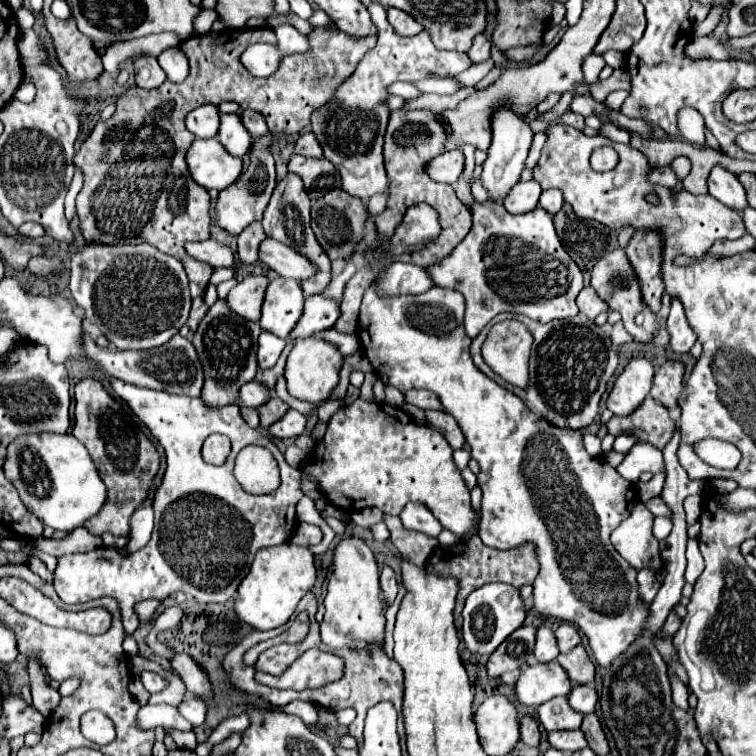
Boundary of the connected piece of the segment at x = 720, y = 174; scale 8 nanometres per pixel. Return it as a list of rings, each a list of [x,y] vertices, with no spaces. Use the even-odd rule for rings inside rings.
[[[723,166],[711,168],[707,186],[709,186],[709,194],[715,196],[717,200],[721,200],[723,204],[727,204],[729,208],[735,208],[739,212],[743,208],[747,208],[747,196],[745,196],[741,182],[737,180],[737,176],[733,172],[725,170]]]

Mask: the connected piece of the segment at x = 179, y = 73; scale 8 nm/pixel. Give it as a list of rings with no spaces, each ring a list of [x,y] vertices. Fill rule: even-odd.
[[[171,46],[159,54],[159,64],[165,70],[167,78],[173,82],[183,82],[189,76],[189,60],[181,46]]]

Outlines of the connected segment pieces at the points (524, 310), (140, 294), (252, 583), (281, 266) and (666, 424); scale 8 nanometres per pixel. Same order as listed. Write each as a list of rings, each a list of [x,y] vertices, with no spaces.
[[[465,146],[465,170],[455,184],[457,196],[473,208],[473,228],[455,246],[455,250],[429,266],[427,272],[437,286],[459,290],[465,298],[465,334],[475,338],[481,328],[501,312],[513,312],[529,316],[541,324],[551,320],[563,320],[579,314],[575,304],[577,294],[583,288],[583,272],[565,252],[553,218],[545,208],[537,206],[527,214],[509,214],[501,204],[473,204],[469,178],[475,166],[475,148]]]
[[[141,242],[141,244],[83,244],[75,246],[69,262],[71,280],[69,290],[79,308],[89,322],[93,322],[103,336],[115,344],[117,350],[149,350],[159,348],[161,344],[169,342],[181,326],[187,322],[189,308],[191,308],[191,294],[189,294],[189,280],[185,274],[183,264],[159,252],[155,246]]]
[[[285,542],[281,546],[261,548],[237,592],[235,610],[239,620],[257,630],[271,630],[285,624],[295,612],[299,600],[315,586],[315,578],[317,568],[313,562],[313,554],[305,546]]]
[[[265,238],[259,248],[259,260],[265,262],[271,270],[275,270],[283,278],[295,278],[303,282],[317,274],[317,264],[313,264],[307,256],[301,256],[297,250]]]
[[[647,396],[647,400],[643,400],[643,404],[629,416],[613,416],[607,422],[607,430],[613,436],[631,434],[637,440],[649,442],[661,450],[673,438],[675,424],[669,416],[669,410]]]

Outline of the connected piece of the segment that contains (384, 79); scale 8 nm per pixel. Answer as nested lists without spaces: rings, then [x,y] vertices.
[[[369,4],[369,14],[373,24],[377,26],[379,34],[377,34],[377,46],[373,50],[369,50],[363,60],[357,64],[355,72],[339,84],[337,92],[333,94],[333,100],[329,100],[329,104],[321,106],[317,112],[313,112],[311,116],[311,132],[315,130],[315,138],[319,140],[323,154],[327,160],[333,162],[333,166],[337,168],[337,172],[341,174],[341,182],[343,182],[343,190],[349,192],[351,196],[357,196],[361,200],[367,200],[375,194],[389,194],[389,180],[385,174],[385,166],[383,166],[383,136],[385,136],[385,128],[389,122],[389,92],[387,88],[393,82],[419,82],[419,80],[427,80],[427,78],[449,78],[455,76],[463,70],[467,70],[471,66],[471,60],[465,52],[447,52],[447,50],[437,50],[429,38],[429,34],[423,30],[417,36],[399,36],[393,26],[387,20],[385,8],[381,4]]]

